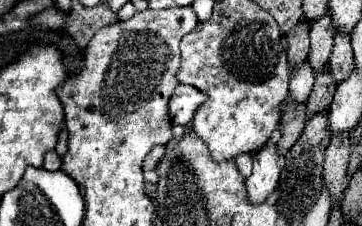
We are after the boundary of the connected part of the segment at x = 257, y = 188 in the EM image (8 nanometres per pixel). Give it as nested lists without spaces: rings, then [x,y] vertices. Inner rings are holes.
[[[272,140],[258,152],[258,156],[254,156],[254,170],[246,180],[248,194],[254,202],[264,202],[276,188],[280,178],[278,158],[278,146]]]

